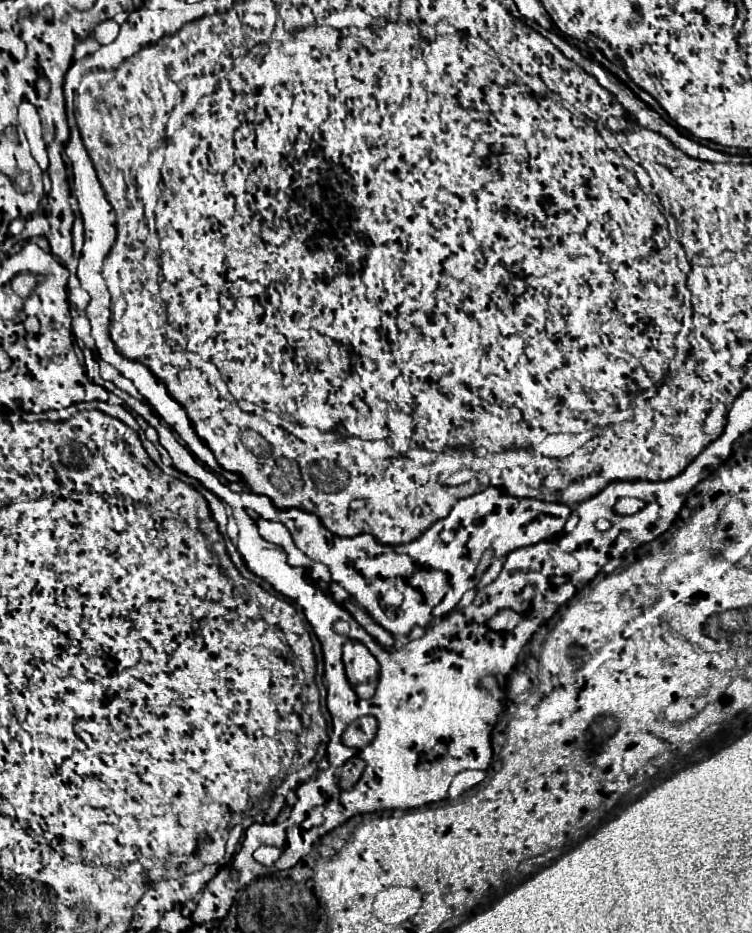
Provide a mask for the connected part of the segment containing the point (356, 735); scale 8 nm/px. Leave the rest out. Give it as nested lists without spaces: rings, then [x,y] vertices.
[[[356,723],[356,725],[350,725],[350,727],[344,729],[342,743],[346,747],[362,747],[372,739],[372,735],[374,735],[374,727],[370,727],[370,725],[362,727],[362,725]]]

